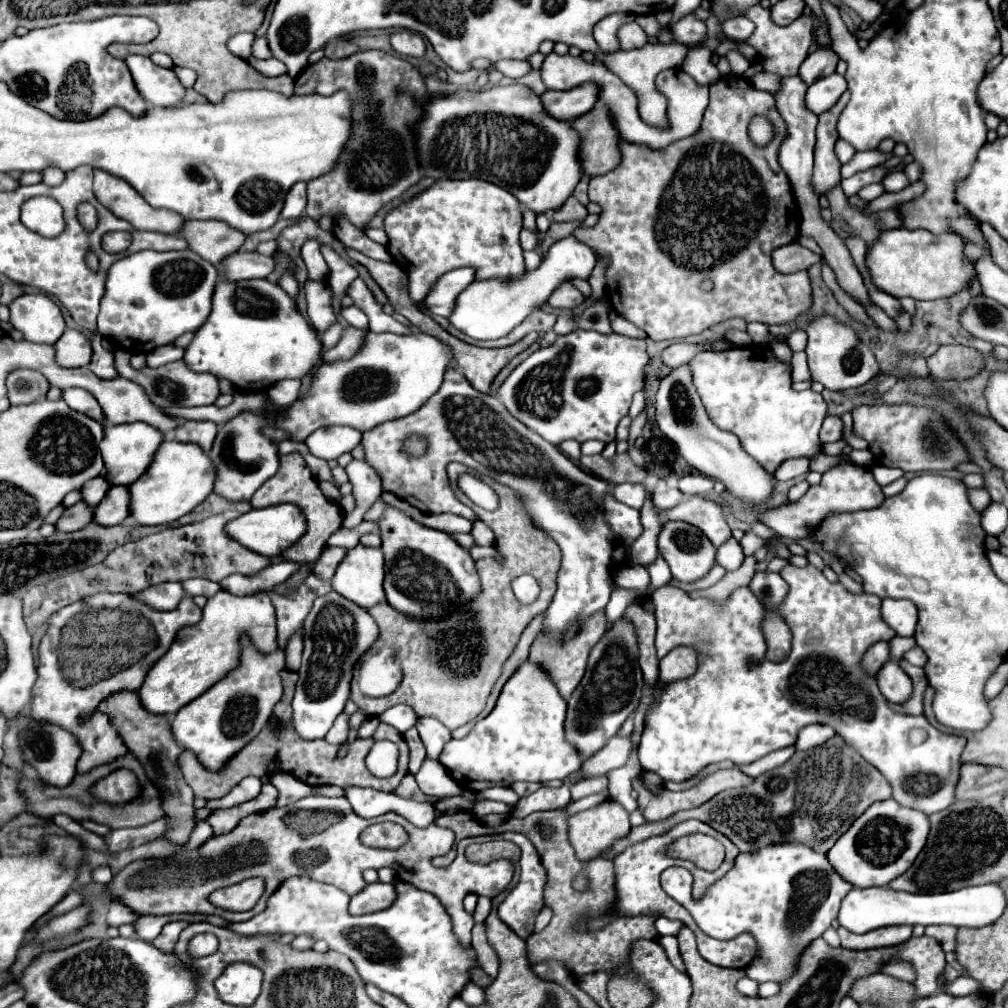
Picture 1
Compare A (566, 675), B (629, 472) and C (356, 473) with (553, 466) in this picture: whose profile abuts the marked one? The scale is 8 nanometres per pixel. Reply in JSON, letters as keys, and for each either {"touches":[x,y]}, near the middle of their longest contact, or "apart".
{"A":{"touches":[575,635]},"B":{"touches":[606,480]},"C":{"touches":[376,471]}}

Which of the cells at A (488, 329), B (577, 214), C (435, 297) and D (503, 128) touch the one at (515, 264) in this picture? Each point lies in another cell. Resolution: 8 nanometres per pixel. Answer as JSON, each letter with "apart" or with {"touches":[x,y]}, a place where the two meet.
{"A":{"touches":[500,279]},"B":"apart","C":{"touches":[446,272]},"D":{"touches":[486,180]}}

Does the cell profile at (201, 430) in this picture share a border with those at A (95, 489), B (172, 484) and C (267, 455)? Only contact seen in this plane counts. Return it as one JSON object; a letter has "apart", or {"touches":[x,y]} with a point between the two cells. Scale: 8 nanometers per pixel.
{"A":"apart","B":{"touches":[190,443]},"C":{"touches":[214,439]}}

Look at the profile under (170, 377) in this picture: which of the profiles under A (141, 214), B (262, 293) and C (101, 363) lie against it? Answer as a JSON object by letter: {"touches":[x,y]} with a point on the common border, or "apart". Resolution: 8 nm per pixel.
{"A":"apart","B":{"touches":[197,371]},"C":{"touches":[114,364]}}

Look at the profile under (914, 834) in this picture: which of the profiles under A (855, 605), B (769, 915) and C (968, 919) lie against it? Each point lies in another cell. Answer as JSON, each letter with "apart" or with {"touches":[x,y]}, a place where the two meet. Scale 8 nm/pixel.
{"A":{"touches":[909,807]},"B":{"touches":[837,872]},"C":{"touches":[869,886]}}

